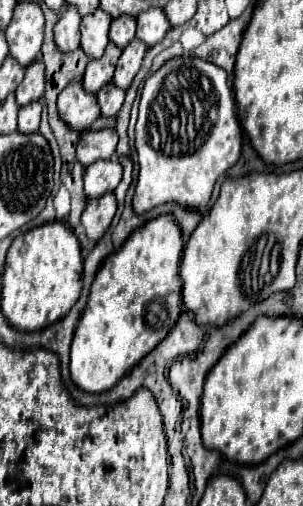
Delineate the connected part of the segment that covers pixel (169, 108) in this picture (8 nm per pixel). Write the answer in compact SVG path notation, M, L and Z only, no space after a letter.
M178 56L168 60L158 72L154 72L142 90L140 112L136 122L136 152L140 162L140 176L134 194L134 212L144 214L160 204L178 202L188 210L208 210L208 202L216 180L240 158L242 128L236 118L234 96L228 86L226 72L196 56Z

